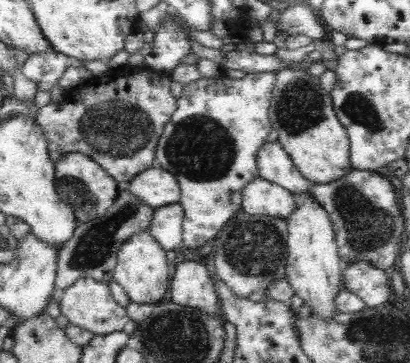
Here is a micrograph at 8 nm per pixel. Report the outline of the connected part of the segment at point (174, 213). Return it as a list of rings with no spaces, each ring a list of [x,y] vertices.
[[[172,204],[155,213],[153,224],[149,231],[167,250],[173,251],[184,246],[185,220],[187,213],[181,204]]]

